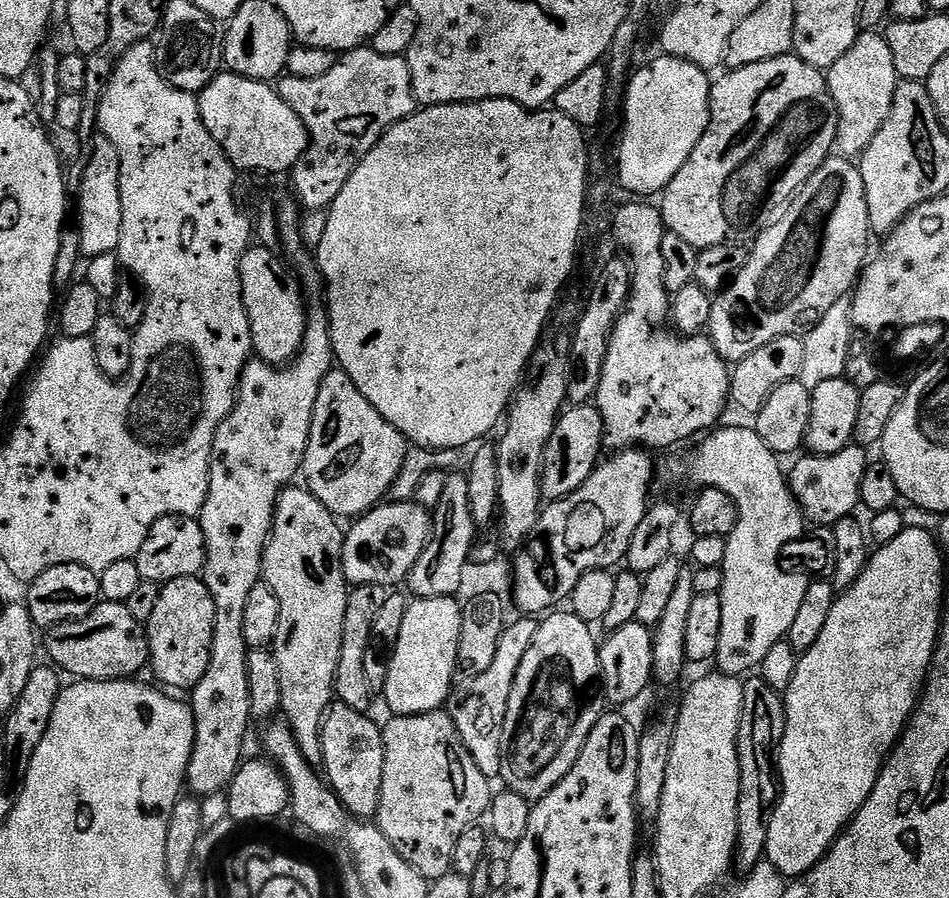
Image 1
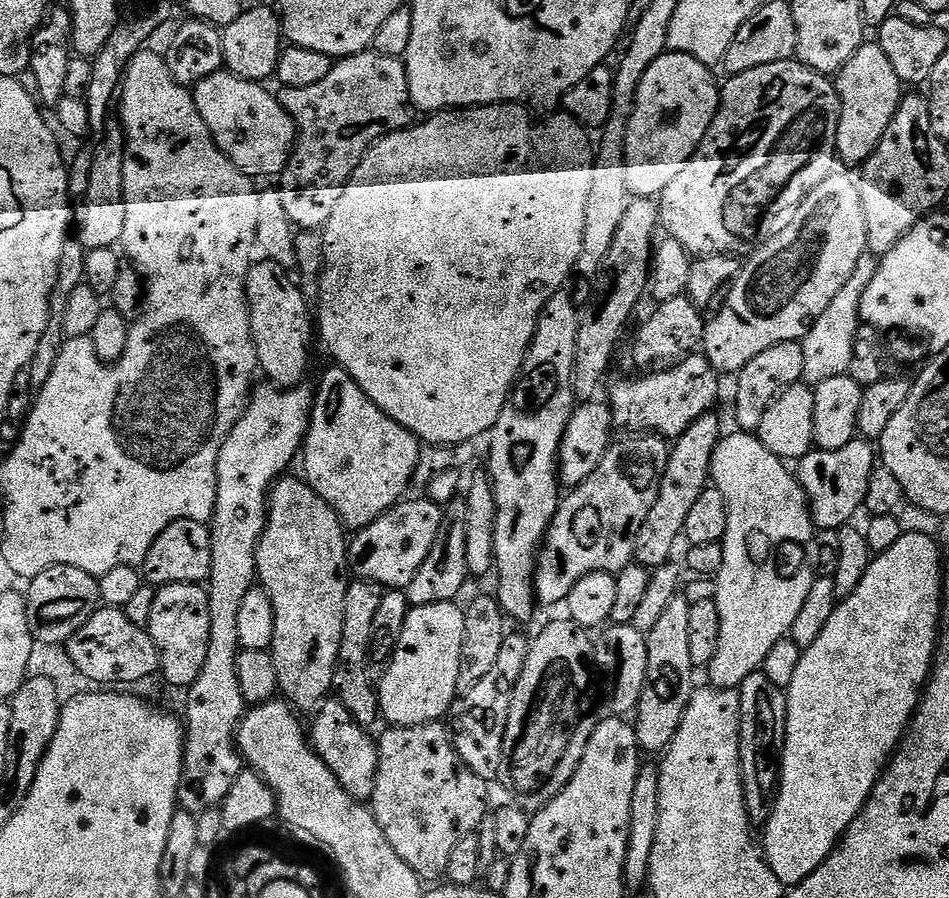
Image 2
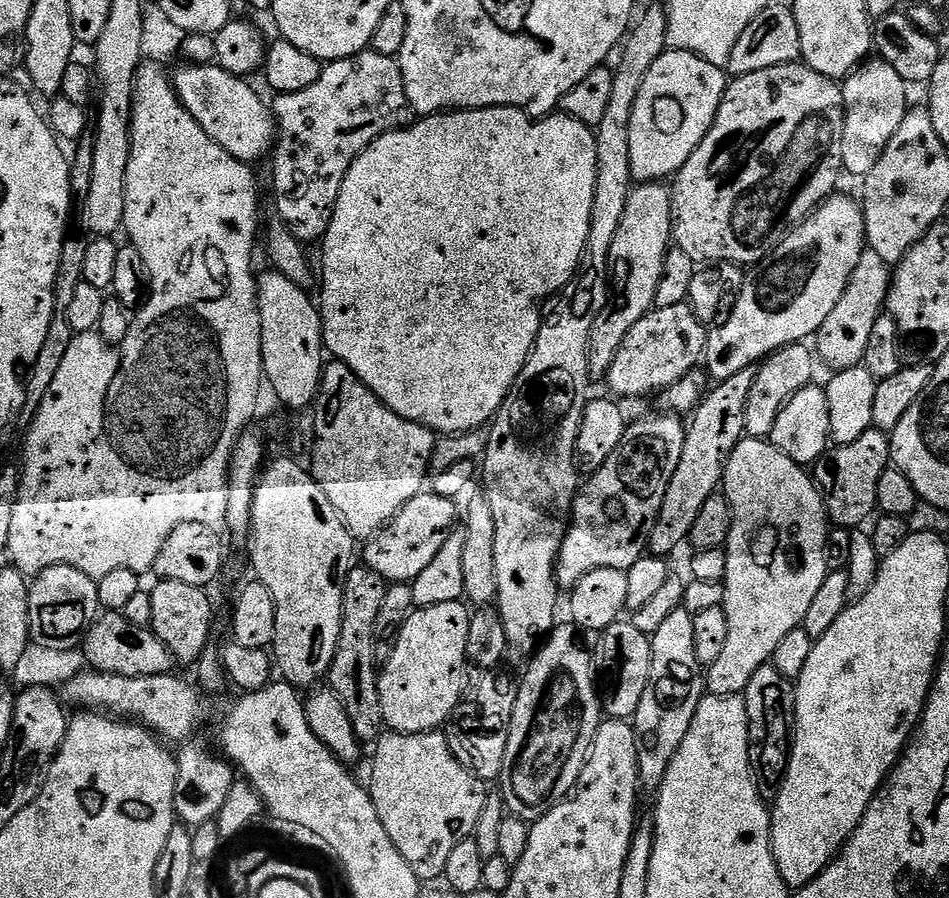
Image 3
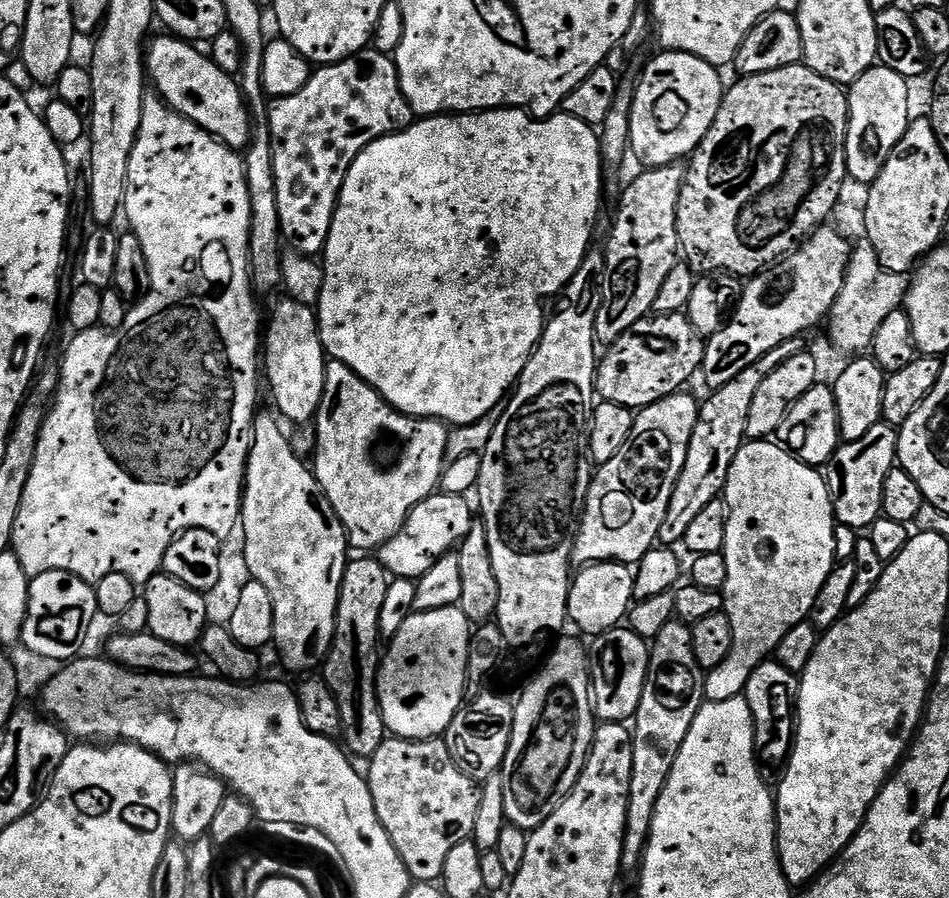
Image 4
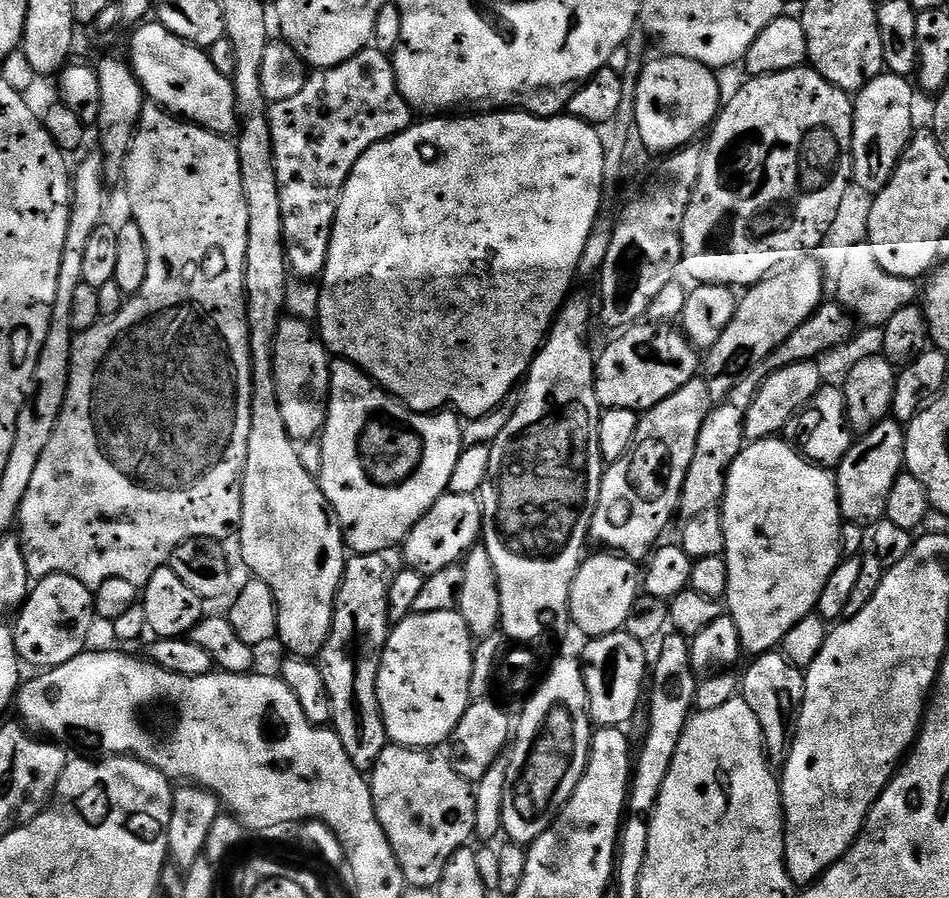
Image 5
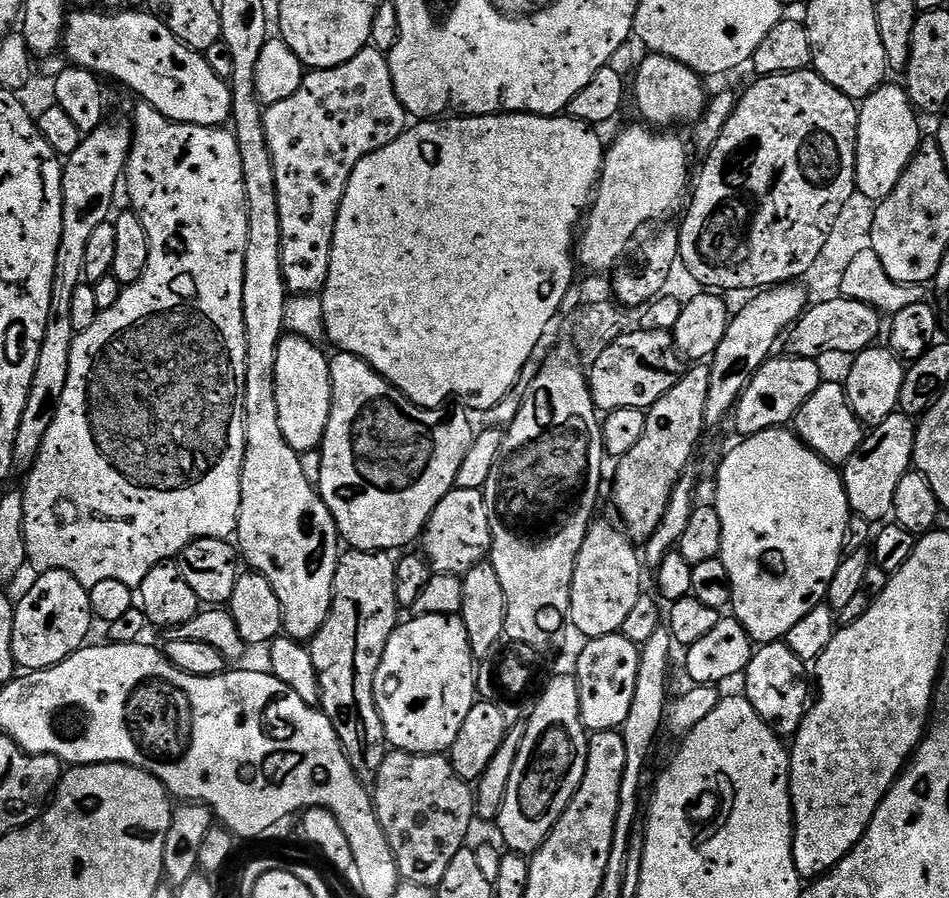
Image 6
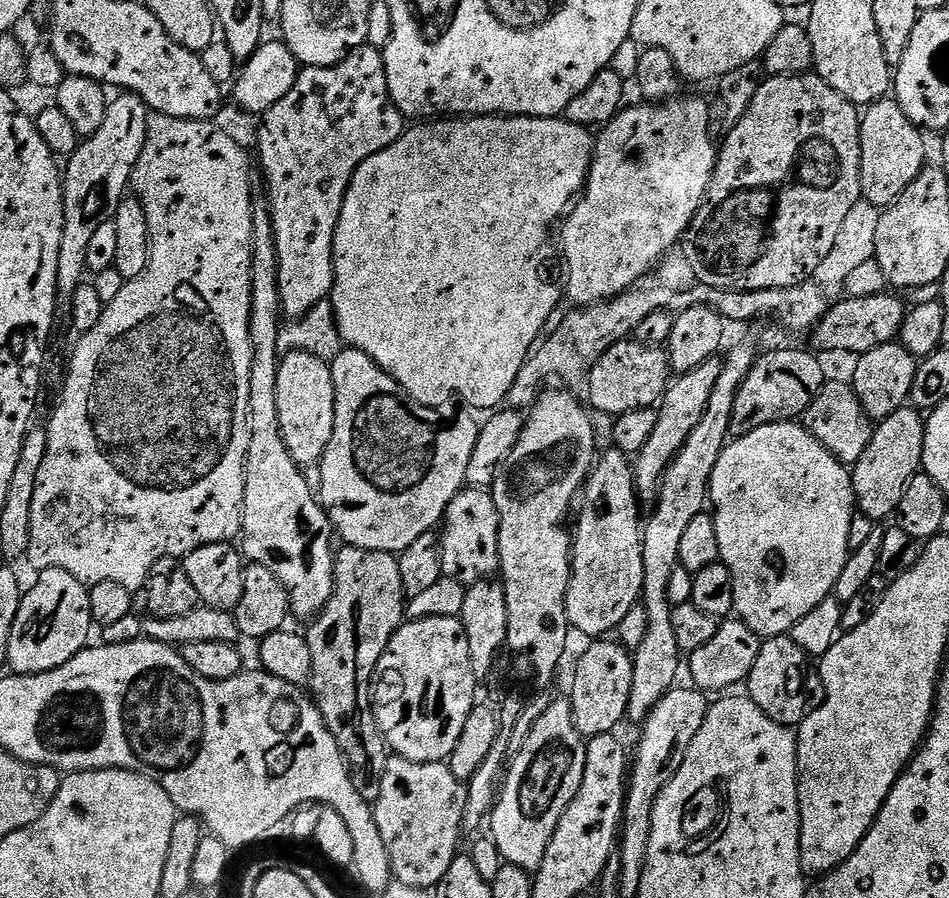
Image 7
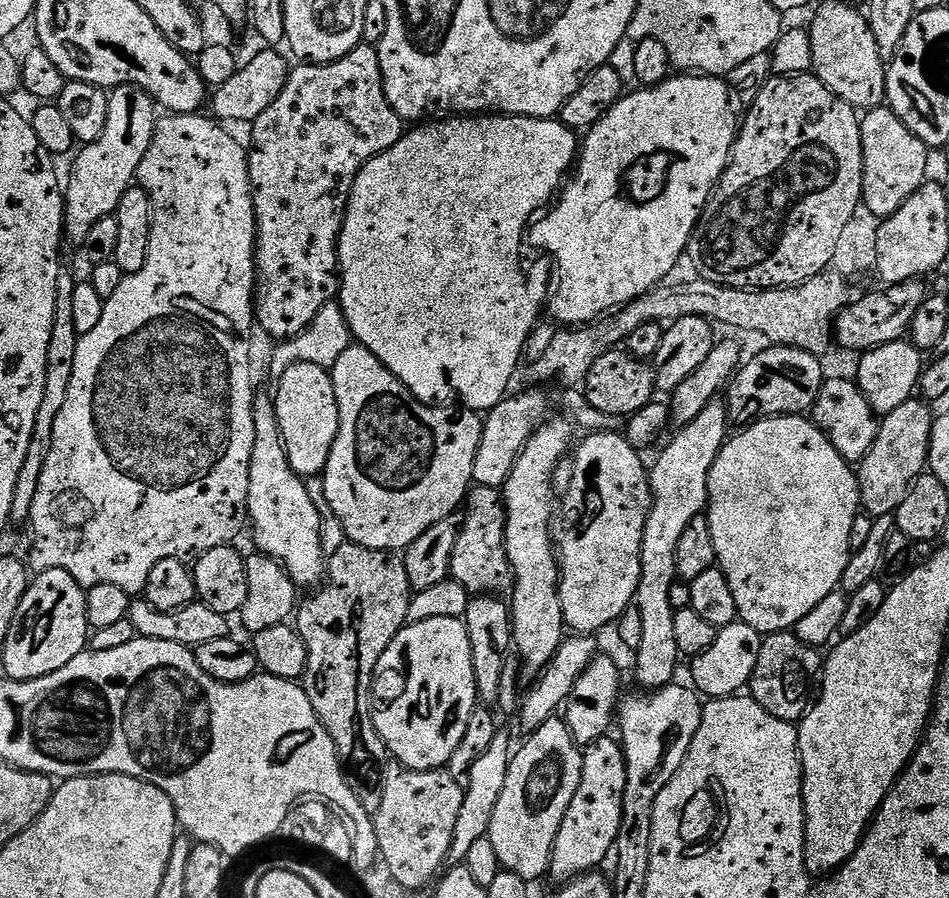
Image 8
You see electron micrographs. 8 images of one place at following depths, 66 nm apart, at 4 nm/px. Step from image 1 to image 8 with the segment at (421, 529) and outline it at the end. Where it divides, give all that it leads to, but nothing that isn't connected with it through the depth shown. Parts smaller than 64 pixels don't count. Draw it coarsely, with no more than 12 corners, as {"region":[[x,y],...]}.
{"region":[[501,489],[469,491],[450,576],[511,593]]}

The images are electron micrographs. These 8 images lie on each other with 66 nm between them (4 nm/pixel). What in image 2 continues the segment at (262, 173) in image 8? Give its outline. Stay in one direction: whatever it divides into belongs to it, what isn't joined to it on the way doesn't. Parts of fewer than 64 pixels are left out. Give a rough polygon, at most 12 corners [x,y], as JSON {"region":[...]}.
{"region":[[374,50],[284,88],[278,177],[297,229],[323,229],[377,140],[413,123],[403,59]]}

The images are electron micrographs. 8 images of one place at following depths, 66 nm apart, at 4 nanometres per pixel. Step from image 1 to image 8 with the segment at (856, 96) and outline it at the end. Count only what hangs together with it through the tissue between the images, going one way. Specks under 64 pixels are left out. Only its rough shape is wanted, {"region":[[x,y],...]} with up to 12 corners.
{"region":[[887,106],[860,121],[863,207],[889,216],[929,179],[930,149]]}

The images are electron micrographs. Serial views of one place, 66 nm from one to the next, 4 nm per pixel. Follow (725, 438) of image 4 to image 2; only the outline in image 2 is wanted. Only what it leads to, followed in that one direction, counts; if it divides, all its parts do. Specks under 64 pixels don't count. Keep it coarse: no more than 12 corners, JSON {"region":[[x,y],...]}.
{"region":[[715,411],[671,445],[634,560],[673,559],[694,502],[709,487],[722,439]]}

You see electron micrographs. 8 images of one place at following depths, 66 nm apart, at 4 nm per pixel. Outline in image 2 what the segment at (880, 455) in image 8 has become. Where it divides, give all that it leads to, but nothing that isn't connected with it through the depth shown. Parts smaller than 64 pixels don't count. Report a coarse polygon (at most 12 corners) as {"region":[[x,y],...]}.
{"region":[[863,438],[795,465],[817,529],[851,525],[878,452]]}

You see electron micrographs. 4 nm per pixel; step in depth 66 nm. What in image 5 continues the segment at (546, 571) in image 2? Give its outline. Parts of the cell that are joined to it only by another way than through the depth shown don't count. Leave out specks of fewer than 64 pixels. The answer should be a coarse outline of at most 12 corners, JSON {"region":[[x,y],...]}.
{"region":[[697,378],[640,416],[590,533],[647,557],[677,515],[709,411]]}

